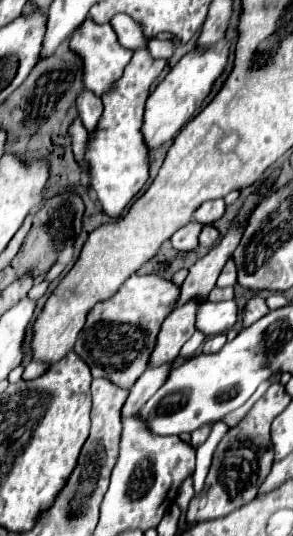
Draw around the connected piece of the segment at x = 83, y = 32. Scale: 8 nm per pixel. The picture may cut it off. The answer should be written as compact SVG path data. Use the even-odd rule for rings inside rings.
M87 19L81 27L77 27L77 31L71 37L71 49L85 63L85 87L93 91L97 97L103 97L113 89L115 81L121 79L129 59L133 57L133 51L121 47L121 43L117 41L117 33L113 31L111 25L97 25L91 19Z

